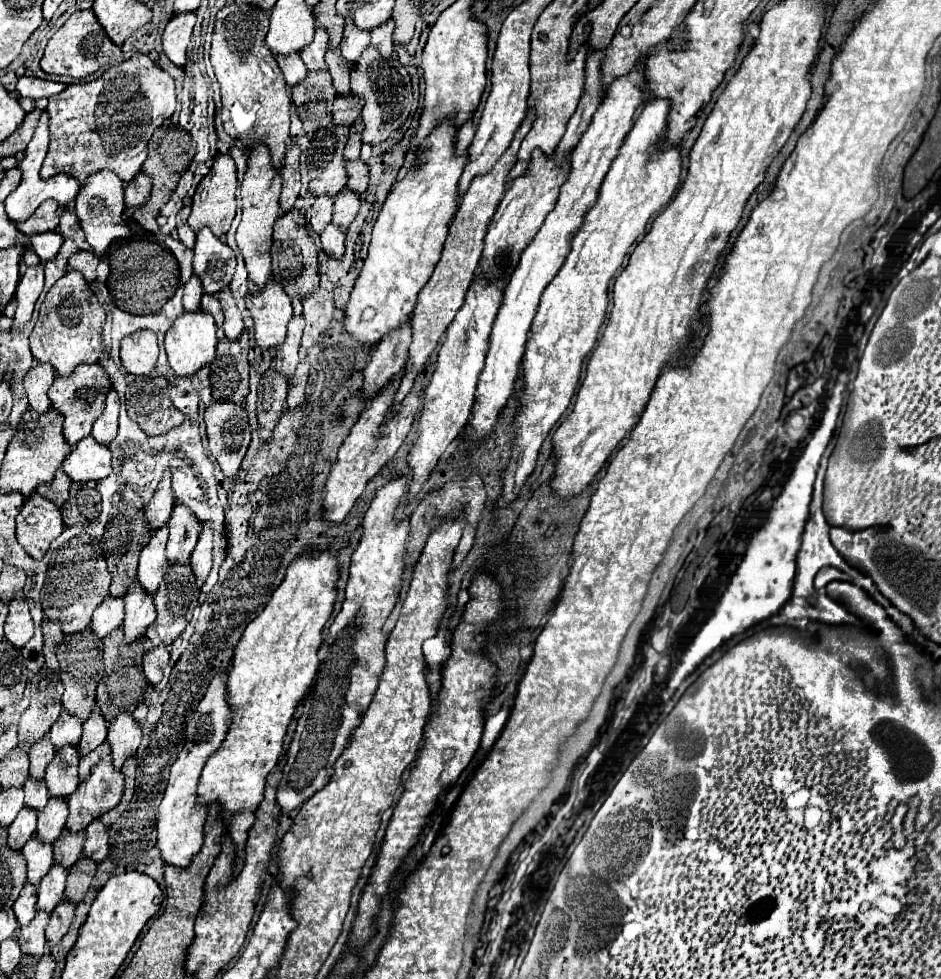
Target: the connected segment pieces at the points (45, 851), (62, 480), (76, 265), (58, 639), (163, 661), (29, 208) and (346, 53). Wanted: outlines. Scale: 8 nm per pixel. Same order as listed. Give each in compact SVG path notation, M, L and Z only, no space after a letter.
M36 835L22 847L22 855L26 857L28 863L28 883L30 885L38 885L40 879L50 871L50 867L54 865L52 859L52 845L44 845L40 843L40 839L36 839Z
M60 469L60 471L56 471L56 479L54 479L52 483L40 485L36 491L38 491L42 497L46 497L46 499L50 499L52 503L56 503L58 507L62 507L62 505L68 501L68 497L70 497L70 485L72 485L72 481L70 481L68 475L64 475L64 471Z
M78 251L68 259L68 267L74 271L80 271L88 283L96 279L96 269L98 269L100 259L92 255L92 251Z
M44 621L42 623L42 631L44 631L44 657L46 657L46 667L52 671L58 671L58 659L56 659L56 651L58 645L62 643L62 629L56 621Z
M166 645L154 647L154 649L150 649L150 651L144 653L142 669L144 669L146 679L148 679L152 685L158 685L158 683L162 681L162 671L164 671L164 667L168 665L168 659L170 659L170 653L168 653Z
M42 113L40 123L38 123L38 127L36 127L36 131L34 131L34 137L32 137L32 141L28 143L28 147L26 147L26 151L24 151L24 159L22 159L20 165L18 165L18 169L22 171L22 183L20 183L18 189L12 191L4 201L6 214L11 220L22 221L22 219L28 219L30 213L34 213L38 205L48 199L55 200L60 209L66 209L68 203L74 201L76 195L78 195L78 191L80 191L80 185L78 185L76 179L72 179L70 175L54 175L54 177L50 177L50 179L40 179L40 175L38 175L38 171L40 171L40 161L44 159L47 153L49 137L49 117L46 113Z
M352 21L346 23L346 29L344 29L344 37L342 37L342 43L340 43L340 51L342 51L342 57L348 61L348 63L356 63L358 57L362 55L362 51L370 45L370 33L368 31L360 31Z

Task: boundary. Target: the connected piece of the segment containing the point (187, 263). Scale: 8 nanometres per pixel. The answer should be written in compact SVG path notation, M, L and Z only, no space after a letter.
M166 237L164 243L166 243L166 247L172 251L172 255L174 255L176 261L178 261L178 267L180 267L180 283L184 285L184 283L194 275L194 271L192 271L194 251L188 249L188 247L184 247L184 245L182 245L178 239L174 239L174 237Z

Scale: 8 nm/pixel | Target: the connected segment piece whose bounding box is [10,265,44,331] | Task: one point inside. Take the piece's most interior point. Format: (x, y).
(30, 286)

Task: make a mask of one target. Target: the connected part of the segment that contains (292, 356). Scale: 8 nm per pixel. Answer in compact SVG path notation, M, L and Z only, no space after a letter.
M294 315L288 323L288 335L286 341L276 349L274 357L274 369L280 373L284 379L290 379L294 375L294 369L298 365L298 347L300 347L300 337L304 329L304 317Z

